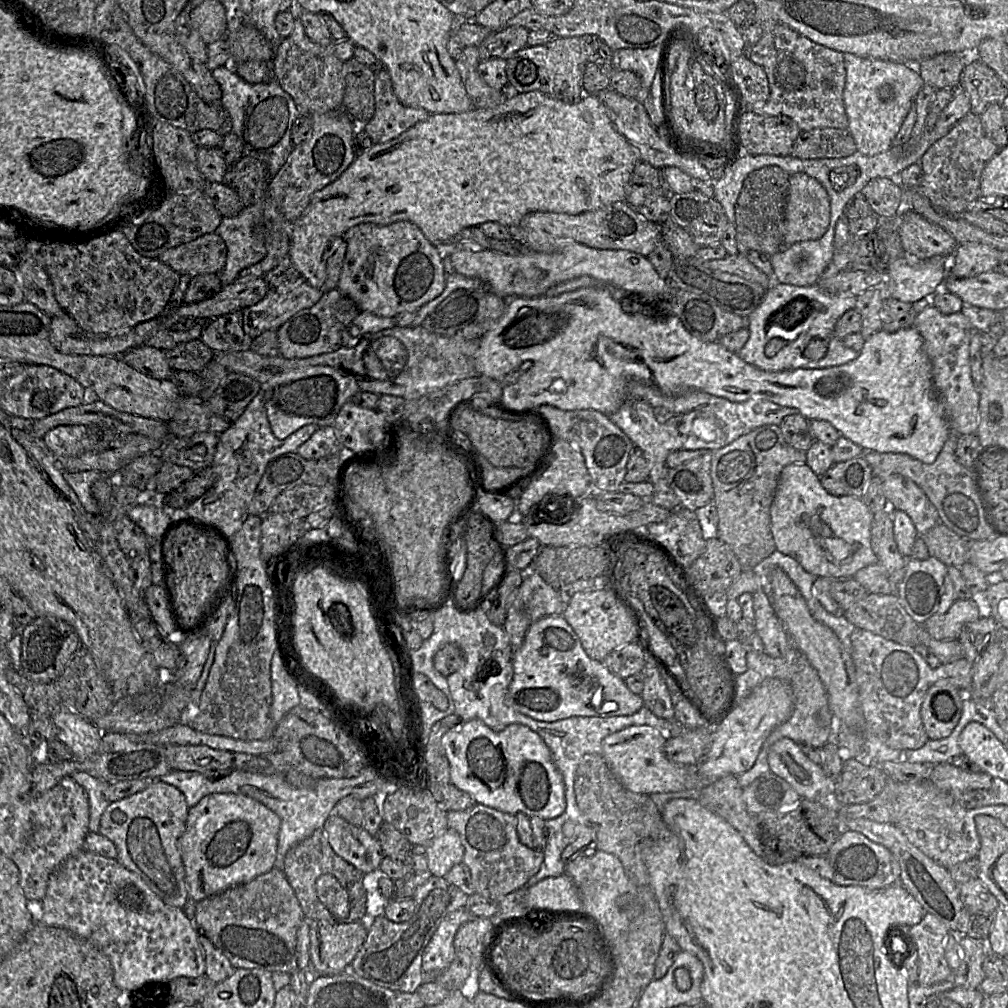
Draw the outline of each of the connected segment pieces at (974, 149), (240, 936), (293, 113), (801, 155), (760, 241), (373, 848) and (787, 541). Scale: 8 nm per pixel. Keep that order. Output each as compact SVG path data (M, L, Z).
M968 114L954 124L947 134L933 143L919 161L923 179L919 187L931 204L947 213L962 213L980 200L982 172L1000 148L985 133L980 117Z
M272 868L270 871L257 876L249 882L239 884L228 889L225 889L215 895L207 897L196 903L194 924L199 933L207 936L212 943L218 948L230 961L235 969L264 969L270 972L285 972L292 974L298 969L296 958L296 934L298 928L303 921L303 912L300 903L294 893L293 888L288 883L281 869Z
M230 65L216 68L211 73L222 91L220 105L230 117L232 132L242 144L243 156L264 162L271 180L294 149L291 141L292 127L303 115L290 95L274 79L251 84L243 80Z
M824 128L801 131L790 156L801 160L841 159L856 152L855 141L848 129Z
M764 167L751 172L743 181L741 195L735 204L735 230L738 254L754 250L771 256L783 249L783 223L789 193L790 175L778 167Z
M335 814L328 817L322 831L333 851L363 874L379 868L385 857L375 837Z
M791 464L782 470L778 486L774 495L774 499L770 508L770 527L775 542L776 550L782 554L788 555L794 558L808 573L815 577L824 577L830 579L848 579L860 570L867 566L878 563L878 558L874 553L871 546L871 529L873 523L873 513L869 510L867 505L862 501L861 498L852 496L837 497L829 494L821 485L820 478L814 474L807 464Z

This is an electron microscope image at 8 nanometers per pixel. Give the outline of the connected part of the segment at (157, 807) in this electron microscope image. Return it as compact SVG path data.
M157 780L141 792L111 802L99 827L99 833L115 844L120 863L146 882L165 904L177 908L183 908L188 901L180 838L186 829L189 808L178 788Z

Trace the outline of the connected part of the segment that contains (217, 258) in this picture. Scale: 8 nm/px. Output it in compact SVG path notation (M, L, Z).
M210 233L166 250L158 260L179 275L195 277L220 272L225 265L226 256L223 239L216 233Z

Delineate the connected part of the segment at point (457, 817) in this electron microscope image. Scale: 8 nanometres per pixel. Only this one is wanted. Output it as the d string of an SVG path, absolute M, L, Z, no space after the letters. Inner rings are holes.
M475 804L464 811L447 812L447 829L454 830L464 847L462 863L470 870L475 893L494 902L499 902L505 895L523 888L528 880L540 869L544 854L521 843L517 833L515 815L501 812L482 804Z

